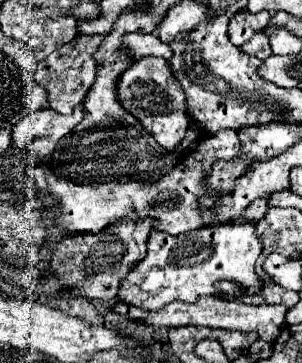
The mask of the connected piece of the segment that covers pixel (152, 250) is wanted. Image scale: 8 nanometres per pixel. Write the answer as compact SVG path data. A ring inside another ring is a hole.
M256 222L200 228L180 236L154 230L148 238L146 258L122 280L122 288L118 292L120 300L142 310L160 310L174 300L192 304L202 296L224 296L214 286L224 280L234 282L240 292L260 292L262 282L260 276L254 274L254 264L262 252L262 242L254 230Z

